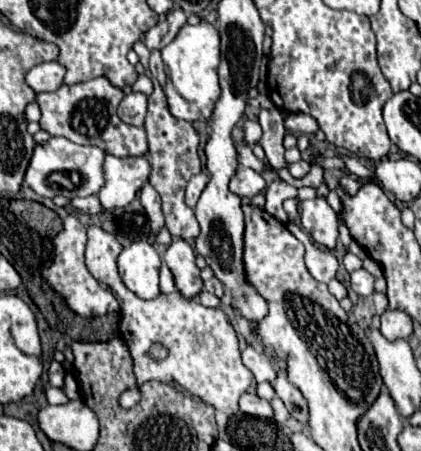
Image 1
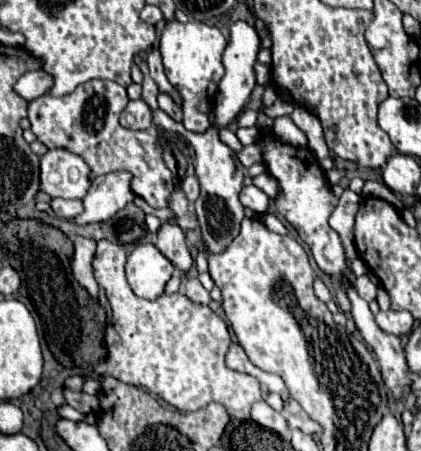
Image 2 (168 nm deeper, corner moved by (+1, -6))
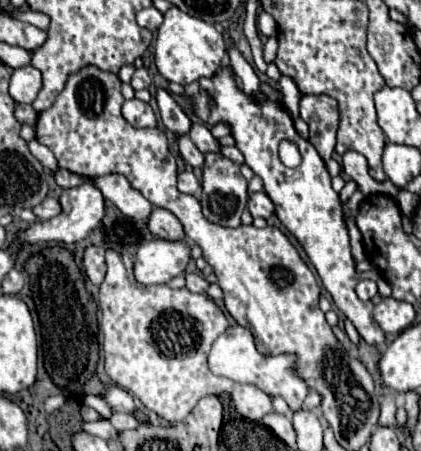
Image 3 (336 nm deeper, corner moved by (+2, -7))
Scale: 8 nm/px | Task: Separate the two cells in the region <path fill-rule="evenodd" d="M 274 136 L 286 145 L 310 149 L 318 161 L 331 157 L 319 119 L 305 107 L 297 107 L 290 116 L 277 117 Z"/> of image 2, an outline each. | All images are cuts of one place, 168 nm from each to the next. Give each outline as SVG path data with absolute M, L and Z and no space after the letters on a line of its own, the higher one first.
M297 107L290 116L293 123L307 136L308 149L315 155L315 158L318 161L330 158L330 151L324 139L323 128L317 116L305 107Z
M280 116L275 119L274 136L286 145L308 148L307 136L293 123L291 116Z

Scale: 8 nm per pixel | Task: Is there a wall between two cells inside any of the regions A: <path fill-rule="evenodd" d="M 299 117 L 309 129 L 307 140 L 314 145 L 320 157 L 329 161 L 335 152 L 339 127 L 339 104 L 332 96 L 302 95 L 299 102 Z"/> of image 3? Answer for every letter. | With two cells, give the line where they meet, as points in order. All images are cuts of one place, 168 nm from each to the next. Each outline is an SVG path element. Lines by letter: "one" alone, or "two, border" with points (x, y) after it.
A: one

